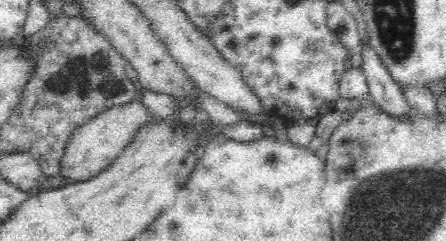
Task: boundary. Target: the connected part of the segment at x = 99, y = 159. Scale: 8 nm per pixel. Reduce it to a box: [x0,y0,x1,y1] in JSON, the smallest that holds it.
[58,99,150,184]

